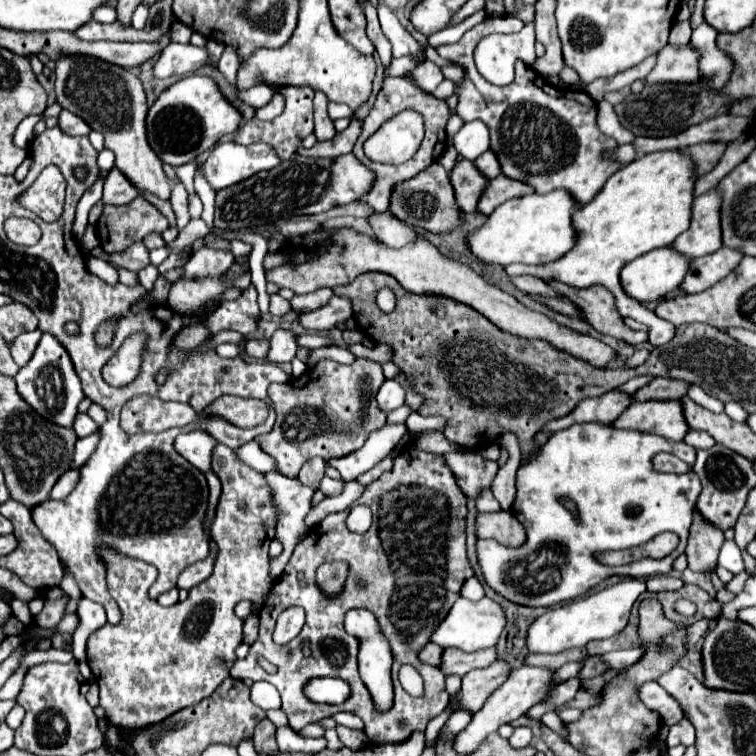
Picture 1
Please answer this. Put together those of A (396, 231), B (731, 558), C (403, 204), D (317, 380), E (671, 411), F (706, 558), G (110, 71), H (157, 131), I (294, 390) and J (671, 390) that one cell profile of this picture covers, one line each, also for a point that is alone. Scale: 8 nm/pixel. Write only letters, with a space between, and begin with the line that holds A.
A
B
C
D I
E
F
G
H
J

